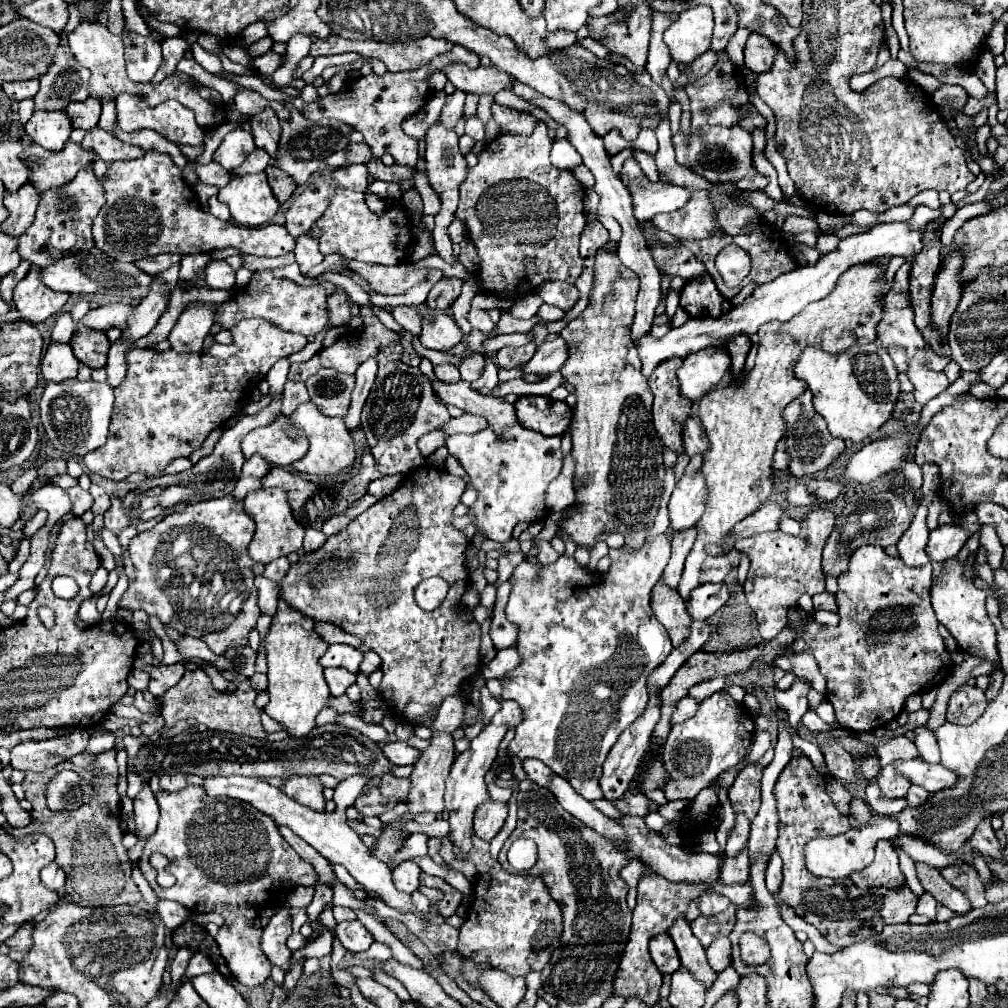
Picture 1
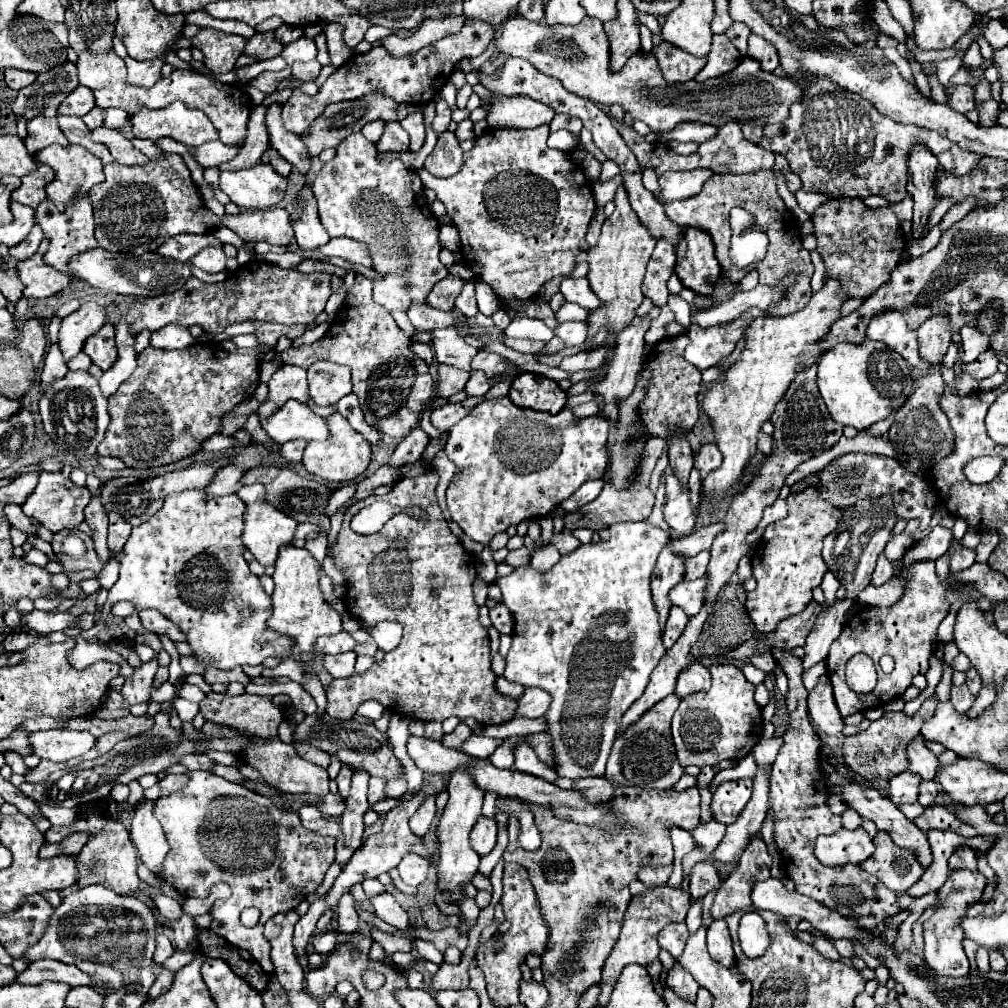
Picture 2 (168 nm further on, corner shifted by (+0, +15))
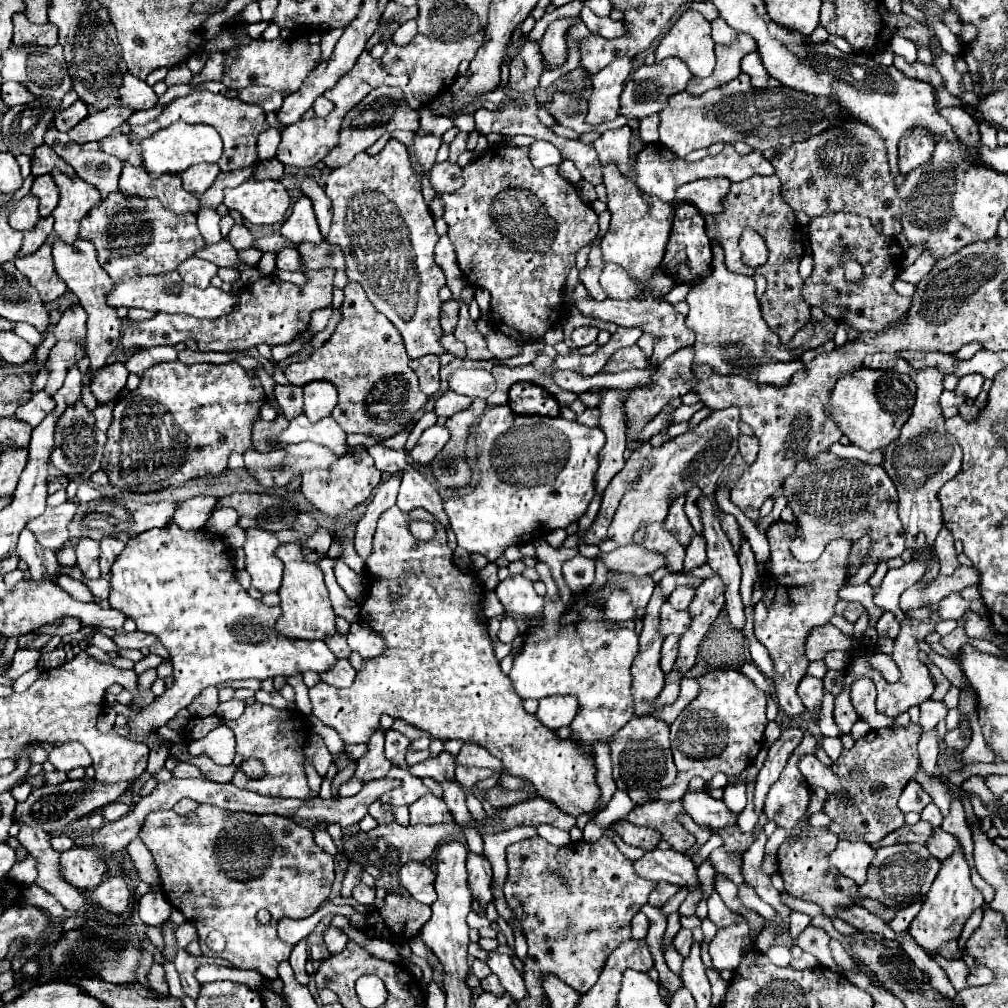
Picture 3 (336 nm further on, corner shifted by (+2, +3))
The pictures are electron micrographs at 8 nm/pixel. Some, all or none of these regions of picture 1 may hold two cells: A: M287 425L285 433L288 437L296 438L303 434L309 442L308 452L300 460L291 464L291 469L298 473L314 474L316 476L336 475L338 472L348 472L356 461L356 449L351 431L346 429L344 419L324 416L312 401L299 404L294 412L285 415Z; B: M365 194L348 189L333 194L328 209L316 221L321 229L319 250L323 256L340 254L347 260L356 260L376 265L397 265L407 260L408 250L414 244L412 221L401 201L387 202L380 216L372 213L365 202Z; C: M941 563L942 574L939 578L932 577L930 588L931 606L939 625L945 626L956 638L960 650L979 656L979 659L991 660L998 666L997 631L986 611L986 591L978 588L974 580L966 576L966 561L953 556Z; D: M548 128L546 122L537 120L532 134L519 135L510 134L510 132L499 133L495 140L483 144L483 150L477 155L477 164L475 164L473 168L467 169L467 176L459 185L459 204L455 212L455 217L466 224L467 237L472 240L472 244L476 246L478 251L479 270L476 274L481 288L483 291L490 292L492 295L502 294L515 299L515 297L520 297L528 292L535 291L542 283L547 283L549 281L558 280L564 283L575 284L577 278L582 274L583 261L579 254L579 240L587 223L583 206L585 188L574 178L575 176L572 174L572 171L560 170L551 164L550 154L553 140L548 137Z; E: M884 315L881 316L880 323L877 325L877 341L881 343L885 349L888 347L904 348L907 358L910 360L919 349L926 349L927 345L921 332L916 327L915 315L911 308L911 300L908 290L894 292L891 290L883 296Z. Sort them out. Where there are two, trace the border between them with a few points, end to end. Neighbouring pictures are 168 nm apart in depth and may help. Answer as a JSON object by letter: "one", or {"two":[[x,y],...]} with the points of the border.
{"A":"one","B":"one","C":"one","D":"one","E":"one"}

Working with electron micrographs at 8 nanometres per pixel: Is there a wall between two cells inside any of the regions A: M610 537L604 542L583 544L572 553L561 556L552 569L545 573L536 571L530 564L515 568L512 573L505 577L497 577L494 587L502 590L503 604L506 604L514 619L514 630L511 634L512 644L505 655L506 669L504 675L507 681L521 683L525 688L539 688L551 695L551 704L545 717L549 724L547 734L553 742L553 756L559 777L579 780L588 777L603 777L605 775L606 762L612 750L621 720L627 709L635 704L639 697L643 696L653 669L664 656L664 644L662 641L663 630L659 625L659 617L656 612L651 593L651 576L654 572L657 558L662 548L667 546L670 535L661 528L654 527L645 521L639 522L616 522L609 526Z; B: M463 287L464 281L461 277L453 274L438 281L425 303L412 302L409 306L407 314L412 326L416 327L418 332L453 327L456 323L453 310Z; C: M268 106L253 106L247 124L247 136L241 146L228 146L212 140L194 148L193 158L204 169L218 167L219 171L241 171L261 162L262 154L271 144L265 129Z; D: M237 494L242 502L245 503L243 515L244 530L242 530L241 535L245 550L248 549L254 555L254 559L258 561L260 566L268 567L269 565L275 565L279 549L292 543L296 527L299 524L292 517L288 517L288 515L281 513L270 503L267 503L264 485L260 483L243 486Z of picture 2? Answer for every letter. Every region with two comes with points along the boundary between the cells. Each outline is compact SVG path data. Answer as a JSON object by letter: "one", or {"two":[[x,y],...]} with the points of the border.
{"A":"one","B":{"two":[[425,301],[433,308],[452,312]]},"C":{"two":[[239,146],[238,152],[231,159],[217,166]]},"D":"one"}

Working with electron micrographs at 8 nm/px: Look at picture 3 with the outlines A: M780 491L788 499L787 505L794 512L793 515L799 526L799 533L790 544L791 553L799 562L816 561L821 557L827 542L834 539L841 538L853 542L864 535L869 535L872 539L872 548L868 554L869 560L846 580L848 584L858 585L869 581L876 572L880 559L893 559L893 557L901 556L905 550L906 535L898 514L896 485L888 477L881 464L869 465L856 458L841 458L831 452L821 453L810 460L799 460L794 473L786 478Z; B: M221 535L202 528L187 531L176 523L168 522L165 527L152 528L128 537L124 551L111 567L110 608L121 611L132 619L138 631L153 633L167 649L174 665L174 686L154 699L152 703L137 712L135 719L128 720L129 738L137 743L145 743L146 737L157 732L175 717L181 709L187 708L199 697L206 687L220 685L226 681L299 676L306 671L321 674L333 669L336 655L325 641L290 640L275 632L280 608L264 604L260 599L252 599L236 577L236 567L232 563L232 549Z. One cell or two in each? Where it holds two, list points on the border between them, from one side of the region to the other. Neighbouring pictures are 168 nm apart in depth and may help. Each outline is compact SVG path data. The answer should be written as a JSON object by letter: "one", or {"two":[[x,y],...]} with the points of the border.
{"A":"one","B":"one"}

